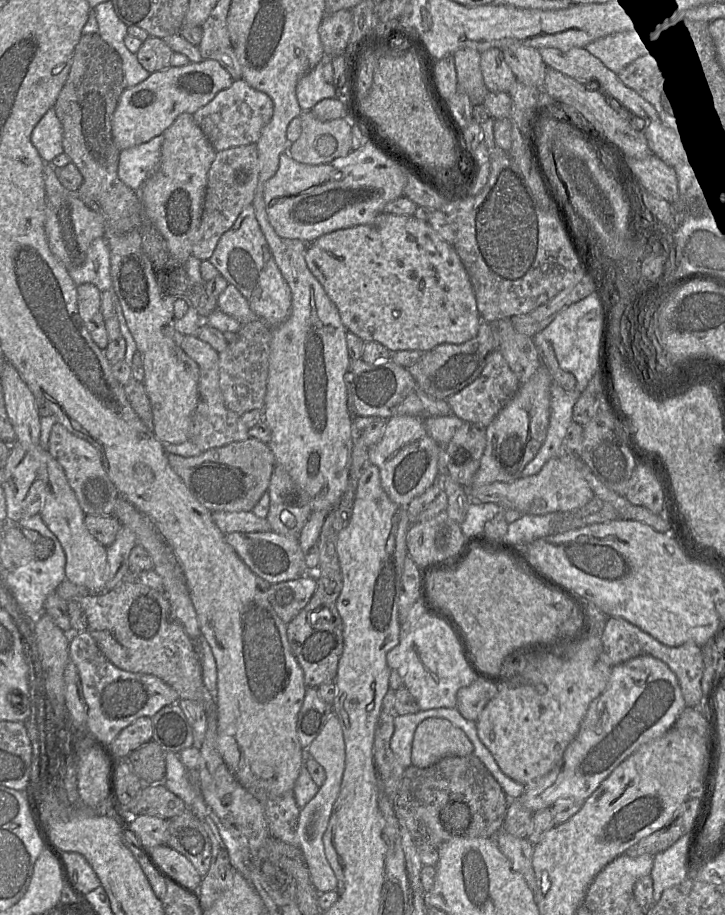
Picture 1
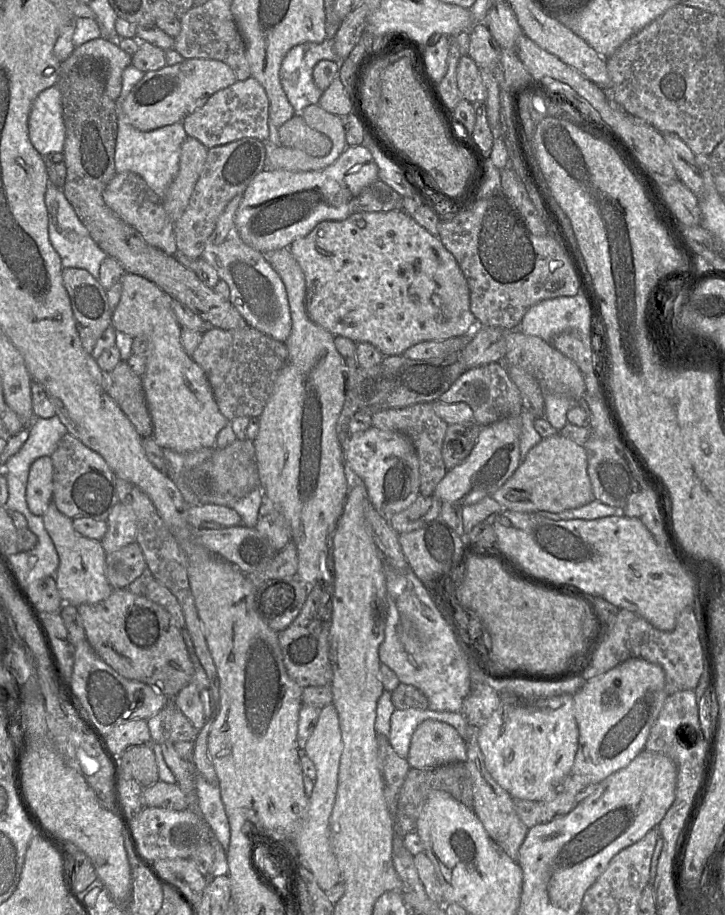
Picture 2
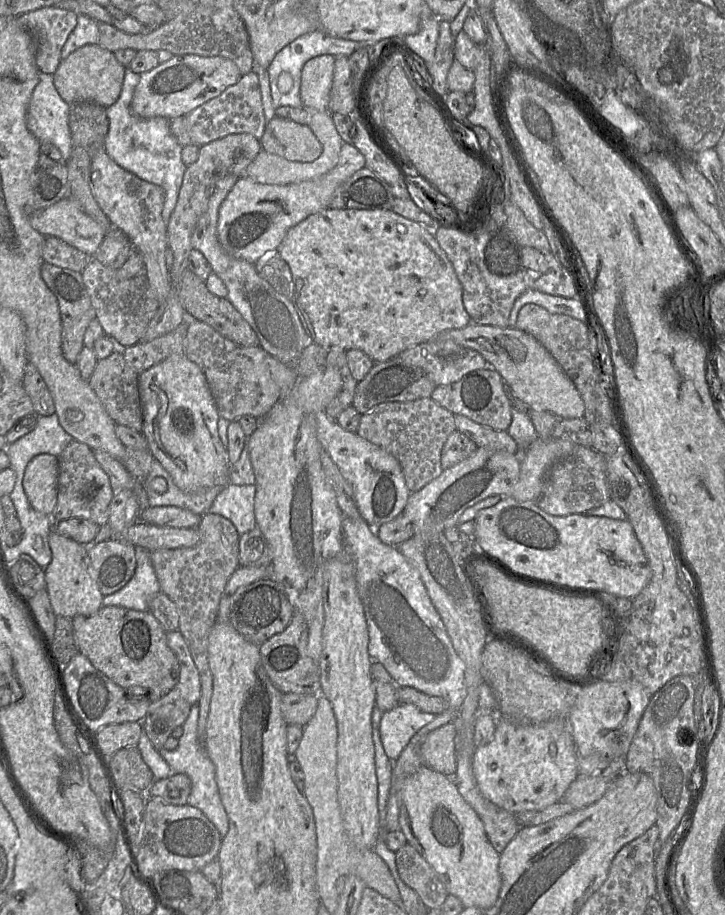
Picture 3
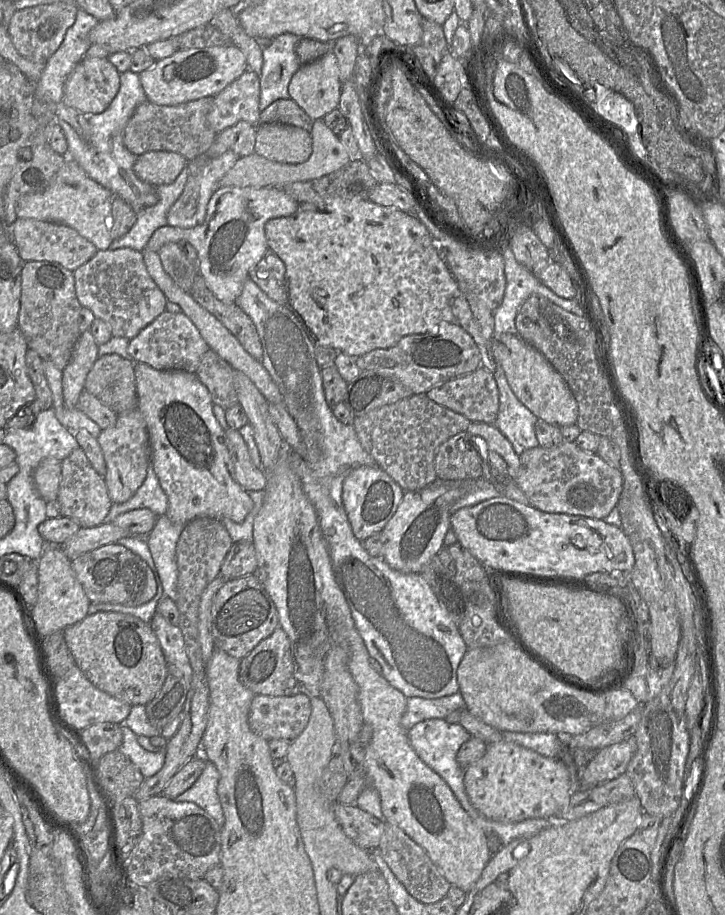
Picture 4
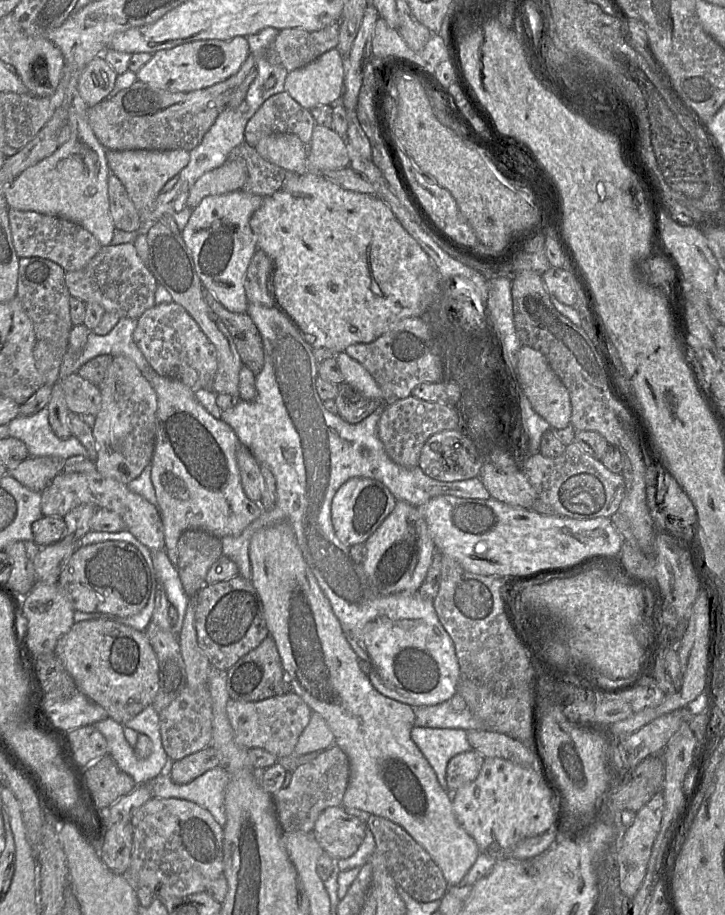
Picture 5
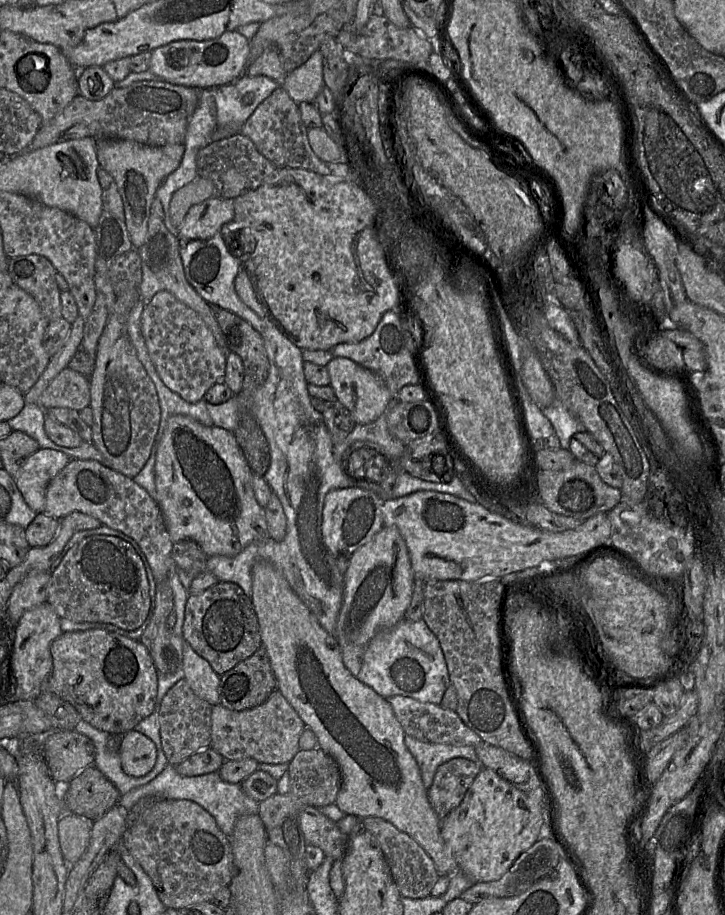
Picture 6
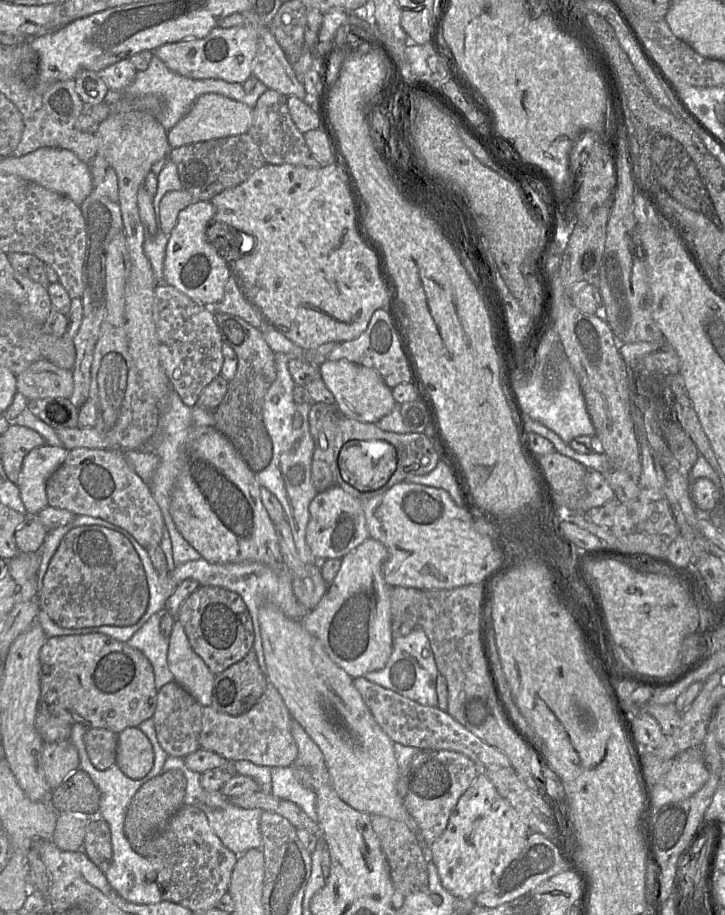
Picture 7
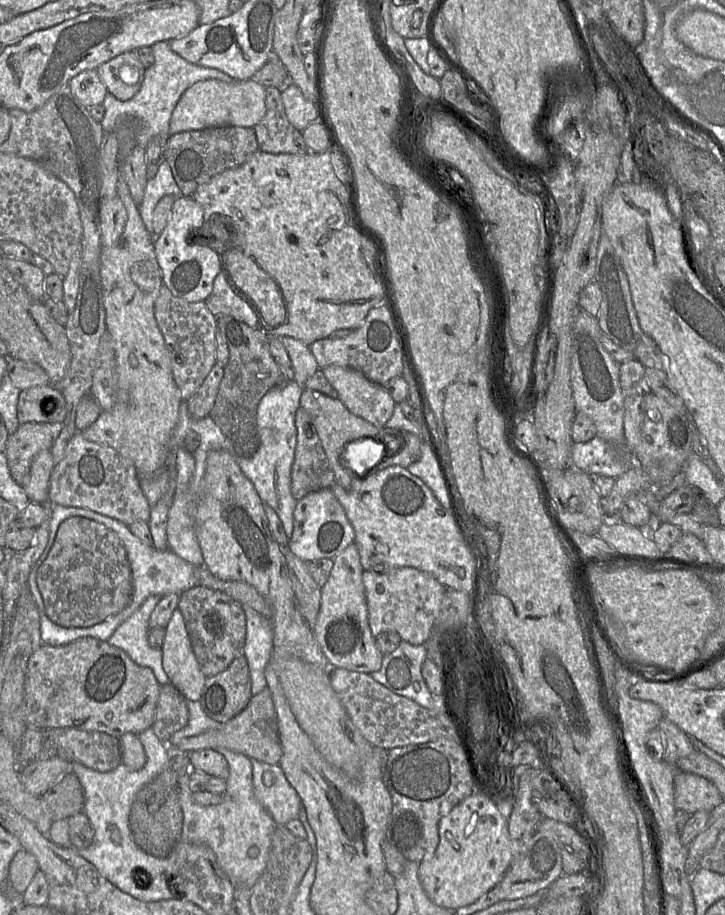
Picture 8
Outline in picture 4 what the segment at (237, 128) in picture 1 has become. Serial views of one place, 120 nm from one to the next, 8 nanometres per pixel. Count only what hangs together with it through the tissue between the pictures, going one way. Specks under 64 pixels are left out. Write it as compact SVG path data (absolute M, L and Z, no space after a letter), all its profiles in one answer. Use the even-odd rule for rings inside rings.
M248 69L214 96L212 107L207 114L207 122L216 133L241 120L257 127L261 113L259 100L259 76Z

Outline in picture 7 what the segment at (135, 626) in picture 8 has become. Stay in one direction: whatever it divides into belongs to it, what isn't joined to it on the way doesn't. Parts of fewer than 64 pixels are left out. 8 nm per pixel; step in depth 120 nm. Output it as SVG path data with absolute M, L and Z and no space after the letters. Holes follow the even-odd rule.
M152 615L127 641L127 645L140 651L150 662L158 692L165 684L174 682L174 677L167 665L169 640L160 632L160 616Z

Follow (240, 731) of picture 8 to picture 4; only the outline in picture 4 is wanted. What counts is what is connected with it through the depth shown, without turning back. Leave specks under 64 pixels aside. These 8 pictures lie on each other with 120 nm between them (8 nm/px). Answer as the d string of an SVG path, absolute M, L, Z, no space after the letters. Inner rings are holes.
M304 693L283 696L255 695L248 723L257 736L270 741L294 741L307 726L311 715L311 697Z

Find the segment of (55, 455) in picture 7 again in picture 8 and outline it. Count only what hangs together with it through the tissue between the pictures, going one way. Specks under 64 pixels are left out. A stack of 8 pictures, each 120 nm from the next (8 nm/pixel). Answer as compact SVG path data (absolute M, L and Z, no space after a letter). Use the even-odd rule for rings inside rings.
M51 450L39 452L33 459L28 483L24 490L30 502L43 504L49 499L49 482L54 470Z

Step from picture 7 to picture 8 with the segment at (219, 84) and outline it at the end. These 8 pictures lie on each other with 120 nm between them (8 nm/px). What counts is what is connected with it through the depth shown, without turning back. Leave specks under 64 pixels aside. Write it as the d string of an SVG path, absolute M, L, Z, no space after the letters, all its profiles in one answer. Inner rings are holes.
M169 41L157 42L151 48L155 62L146 69L139 91L127 101L121 101L108 92L101 104L105 108L105 115L101 121L103 130L105 132L113 131L117 123L125 119L136 119L141 123L136 140L138 145L141 145L144 149L154 136L170 136L172 112L182 94L190 86L198 81L209 79L217 79L228 83L236 81L218 69L203 67L186 61L171 49Z

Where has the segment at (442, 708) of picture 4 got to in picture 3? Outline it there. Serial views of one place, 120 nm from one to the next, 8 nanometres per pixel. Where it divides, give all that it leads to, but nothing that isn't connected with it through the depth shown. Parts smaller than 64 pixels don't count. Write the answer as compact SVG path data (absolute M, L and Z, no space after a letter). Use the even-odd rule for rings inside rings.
M406 703L384 712L380 722L380 736L388 758L396 761L415 733L436 716Z

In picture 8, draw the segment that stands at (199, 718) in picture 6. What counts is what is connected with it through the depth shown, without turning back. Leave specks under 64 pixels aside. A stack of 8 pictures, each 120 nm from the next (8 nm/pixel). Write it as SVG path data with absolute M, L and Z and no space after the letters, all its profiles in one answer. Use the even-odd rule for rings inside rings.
M172 684L162 685L151 726L157 738L168 744L172 735L186 726L188 719L187 700Z

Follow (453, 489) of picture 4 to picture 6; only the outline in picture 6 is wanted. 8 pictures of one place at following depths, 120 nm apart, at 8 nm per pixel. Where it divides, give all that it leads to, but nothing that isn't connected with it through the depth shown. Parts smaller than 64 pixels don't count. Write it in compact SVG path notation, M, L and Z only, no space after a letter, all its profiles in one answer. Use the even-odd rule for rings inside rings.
M383 526L373 538L349 556L349 566L344 574L344 593L338 614L334 637L341 650L345 667L357 676L369 641L381 630L394 627L404 619L414 590L414 573L411 568L409 552L399 530L395 526Z

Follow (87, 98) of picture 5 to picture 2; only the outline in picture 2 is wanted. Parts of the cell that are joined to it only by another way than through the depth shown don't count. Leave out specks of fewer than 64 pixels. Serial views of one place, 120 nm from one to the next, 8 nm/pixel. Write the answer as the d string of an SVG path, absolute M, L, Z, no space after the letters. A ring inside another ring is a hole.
M99 37L75 47L71 55L61 62L60 77L88 59L94 59L103 66L106 93L112 100L118 99L122 89L122 74L131 64L132 56L120 49L119 45Z

